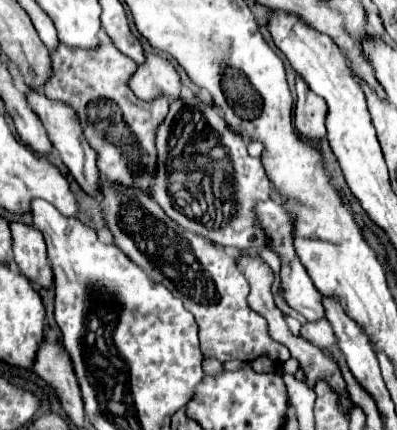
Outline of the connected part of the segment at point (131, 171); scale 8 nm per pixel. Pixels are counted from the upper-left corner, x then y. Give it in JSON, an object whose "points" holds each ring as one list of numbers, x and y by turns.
{"points":[[105,40,97,50,81,50,81,48,69,48,65,44,59,44,59,48,51,52,51,60,53,60,53,76,45,84,43,92,47,98,63,102,75,110,87,142,99,154,101,174,115,184,141,190,147,196,153,196,151,182,155,180,155,162,157,162,155,160,155,126,159,126,159,122,163,122,163,118,167,116,167,110,169,110,167,98,143,102,131,92,129,78,131,74,135,74,137,66,135,62,131,62,131,58,121,54,111,40]]}

